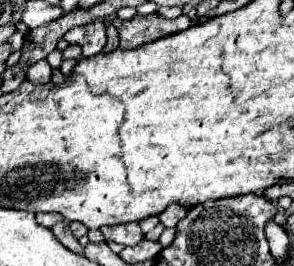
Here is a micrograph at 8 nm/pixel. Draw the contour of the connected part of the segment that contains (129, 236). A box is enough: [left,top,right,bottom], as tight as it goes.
[101,222,143,246]

